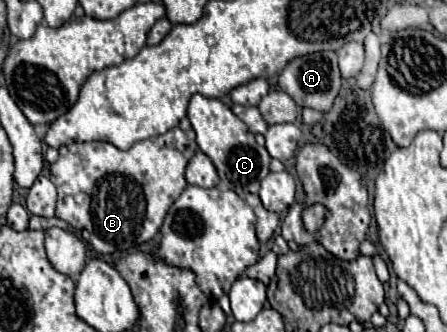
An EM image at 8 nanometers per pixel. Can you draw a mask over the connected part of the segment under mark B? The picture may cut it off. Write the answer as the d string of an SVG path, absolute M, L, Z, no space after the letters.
M175 127L163 136L155 136L133 144L127 152L117 150L113 144L107 142L77 142L61 146L57 162L51 164L51 182L57 188L55 216L67 220L77 232L87 230L91 236L91 246L99 254L125 252L149 242L159 232L161 222L175 198L179 198L179 194L187 186L185 166L187 160L197 152L195 137L192 129L183 131Z

